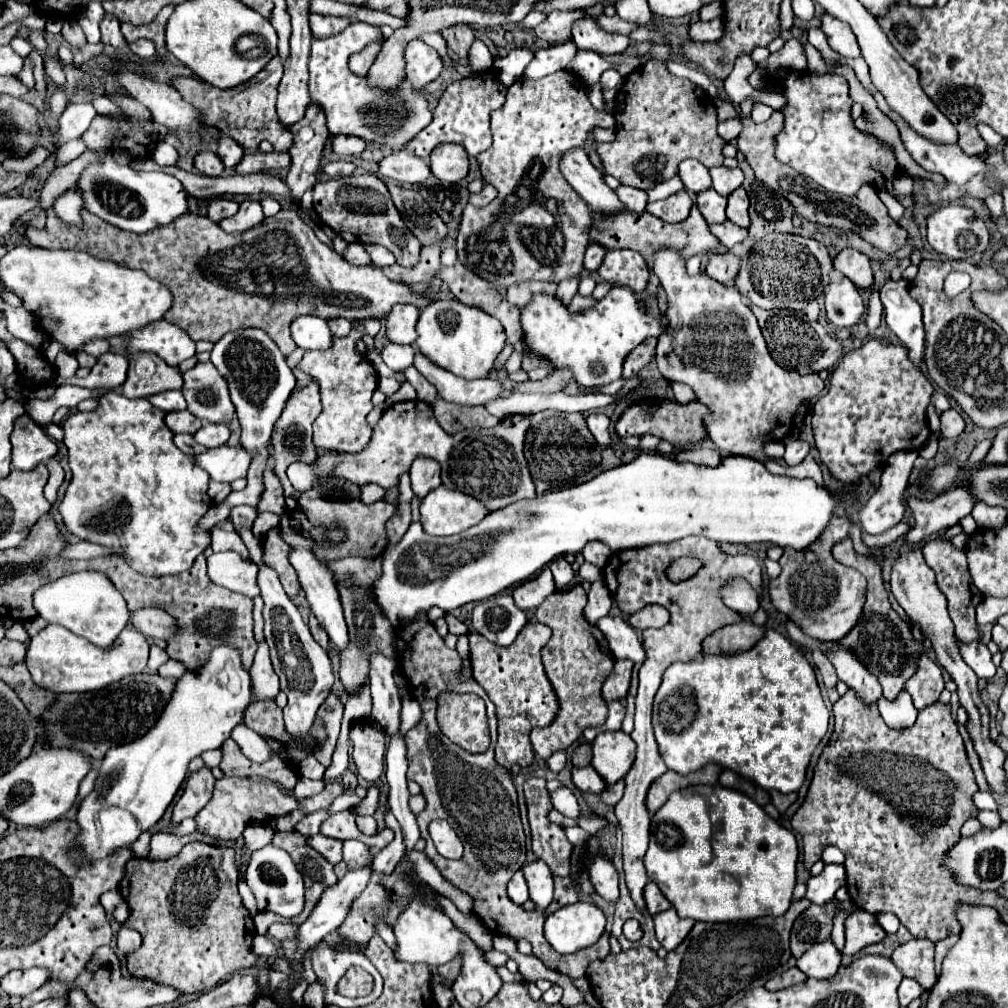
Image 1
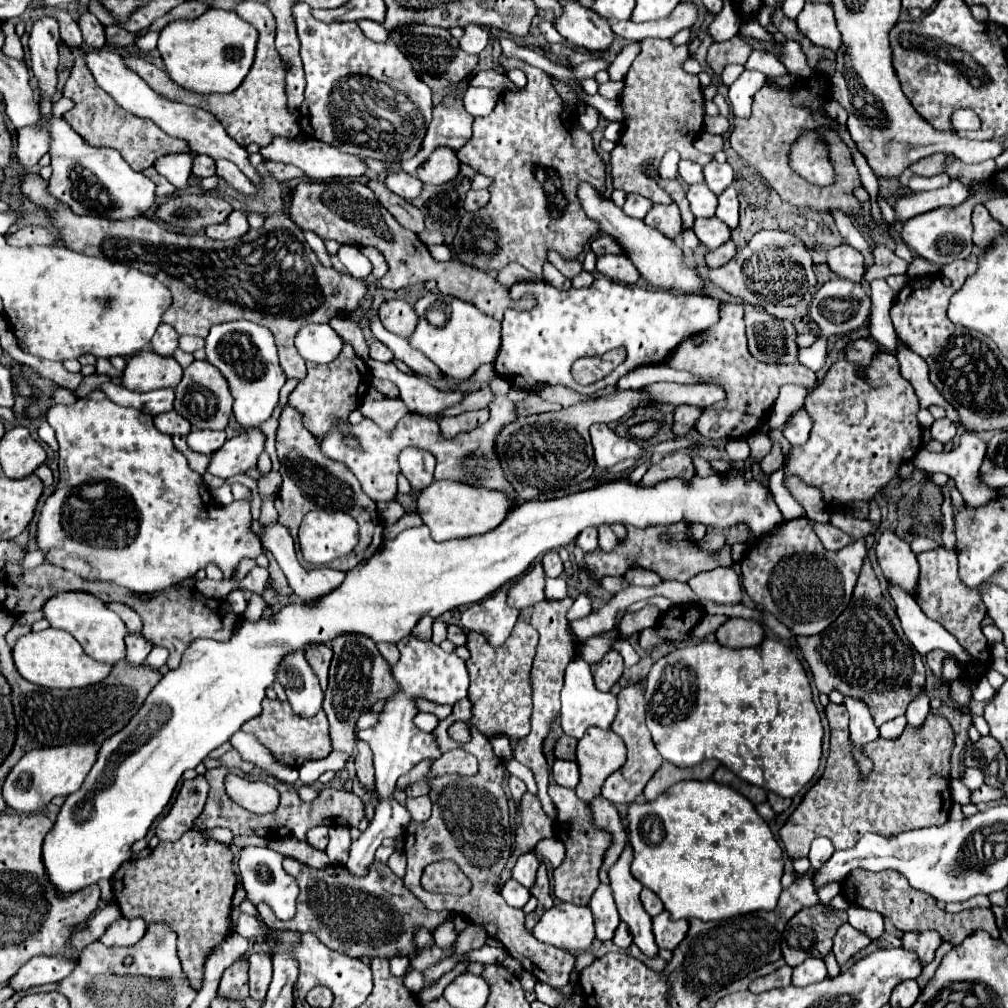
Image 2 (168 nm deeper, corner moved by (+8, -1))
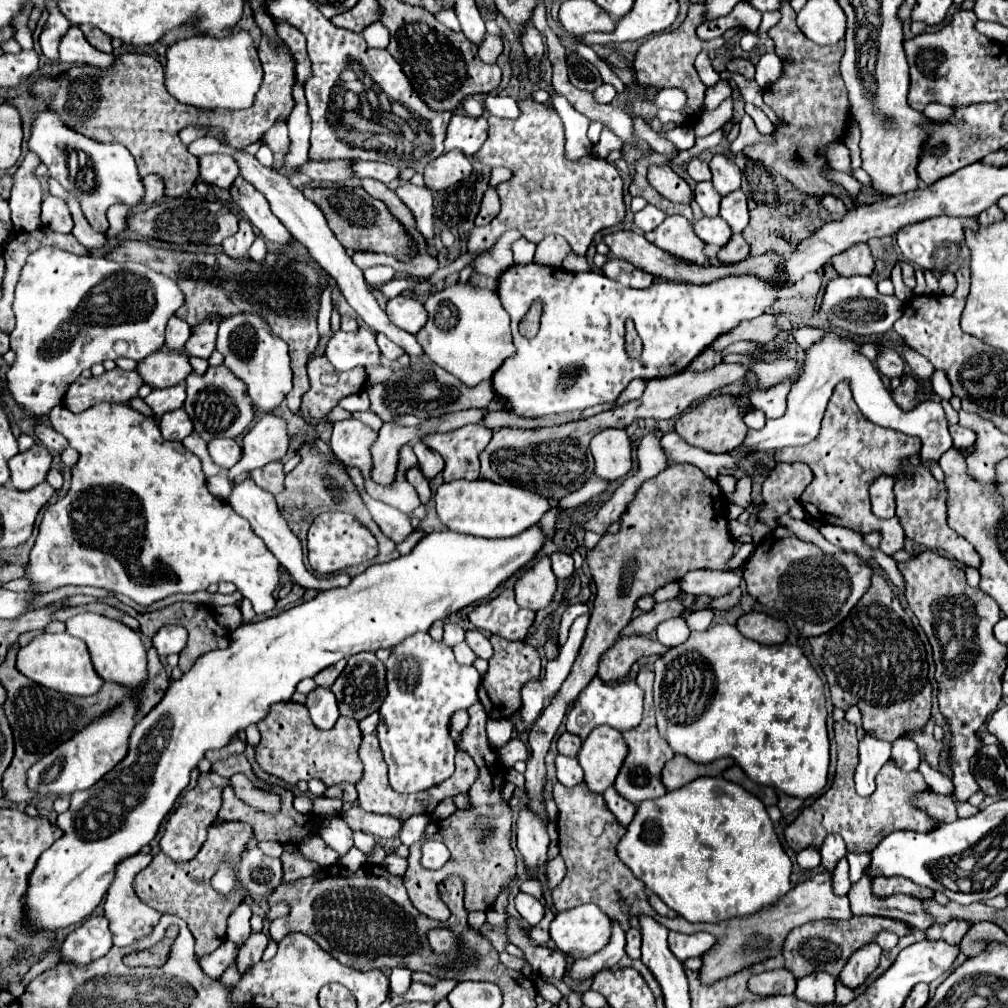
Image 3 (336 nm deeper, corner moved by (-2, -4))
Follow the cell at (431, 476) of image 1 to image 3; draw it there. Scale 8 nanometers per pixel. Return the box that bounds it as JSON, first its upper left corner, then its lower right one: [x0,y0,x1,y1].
[414,442,444,480]

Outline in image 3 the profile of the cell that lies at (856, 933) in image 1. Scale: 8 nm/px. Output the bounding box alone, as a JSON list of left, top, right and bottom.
[840,942,882,988]

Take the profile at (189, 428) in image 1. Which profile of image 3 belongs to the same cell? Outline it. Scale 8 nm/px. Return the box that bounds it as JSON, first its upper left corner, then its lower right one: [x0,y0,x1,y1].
[160,408,194,440]

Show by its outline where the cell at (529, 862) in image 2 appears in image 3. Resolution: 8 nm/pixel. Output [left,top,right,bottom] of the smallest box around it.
[516,808,548,872]

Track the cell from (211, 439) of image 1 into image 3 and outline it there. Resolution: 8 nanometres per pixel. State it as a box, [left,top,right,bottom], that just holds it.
[208,438,242,470]

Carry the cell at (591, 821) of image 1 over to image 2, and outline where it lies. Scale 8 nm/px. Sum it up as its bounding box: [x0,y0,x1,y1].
[590,795,628,869]

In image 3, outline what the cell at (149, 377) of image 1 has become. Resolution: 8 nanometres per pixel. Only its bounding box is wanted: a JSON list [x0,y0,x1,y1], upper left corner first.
[136,348,192,388]

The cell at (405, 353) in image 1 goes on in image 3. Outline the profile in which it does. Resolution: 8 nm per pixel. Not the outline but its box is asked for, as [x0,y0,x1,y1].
[376,334,404,360]

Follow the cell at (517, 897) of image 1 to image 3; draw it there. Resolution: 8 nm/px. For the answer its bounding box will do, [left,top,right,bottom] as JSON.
[516,892,544,926]

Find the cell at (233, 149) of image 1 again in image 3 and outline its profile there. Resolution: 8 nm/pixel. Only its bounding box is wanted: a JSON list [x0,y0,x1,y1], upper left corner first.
[230,176,290,242]

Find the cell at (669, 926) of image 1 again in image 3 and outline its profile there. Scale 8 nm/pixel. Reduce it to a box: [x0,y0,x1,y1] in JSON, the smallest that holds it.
[668,932,714,962]

